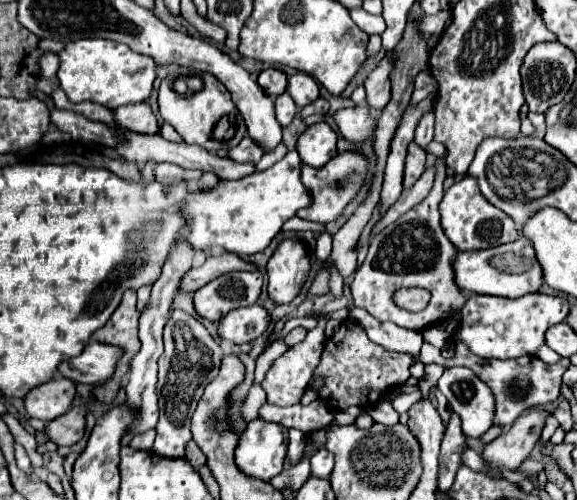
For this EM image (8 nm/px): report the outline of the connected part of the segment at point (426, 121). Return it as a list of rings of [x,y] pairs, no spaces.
[[[426,112],[426,114],[420,118],[418,126],[416,126],[416,136],[414,136],[414,140],[418,140],[422,148],[426,148],[428,142],[432,142],[432,136],[434,136],[434,114],[432,114],[432,112]]]

